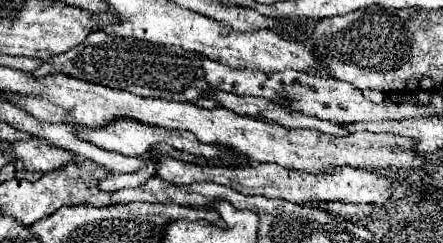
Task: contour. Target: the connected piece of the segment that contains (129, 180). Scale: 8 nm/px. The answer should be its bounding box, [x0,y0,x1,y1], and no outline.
[98,163,156,191]

